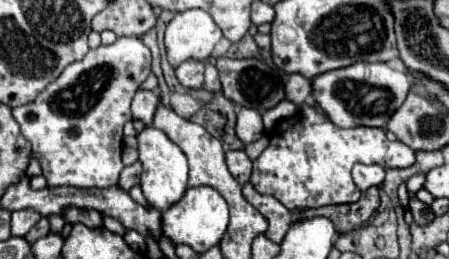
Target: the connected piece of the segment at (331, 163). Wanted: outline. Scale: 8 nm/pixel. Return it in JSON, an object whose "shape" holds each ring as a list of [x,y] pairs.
{"shape":[[[301,105],[295,115],[279,121],[271,131],[267,149],[253,161],[251,185],[263,195],[277,197],[289,211],[355,203],[361,197],[351,175],[357,163],[379,163],[387,169],[403,169],[415,163],[415,151],[401,141],[389,141],[383,129],[341,129],[333,125],[319,107]]]}

